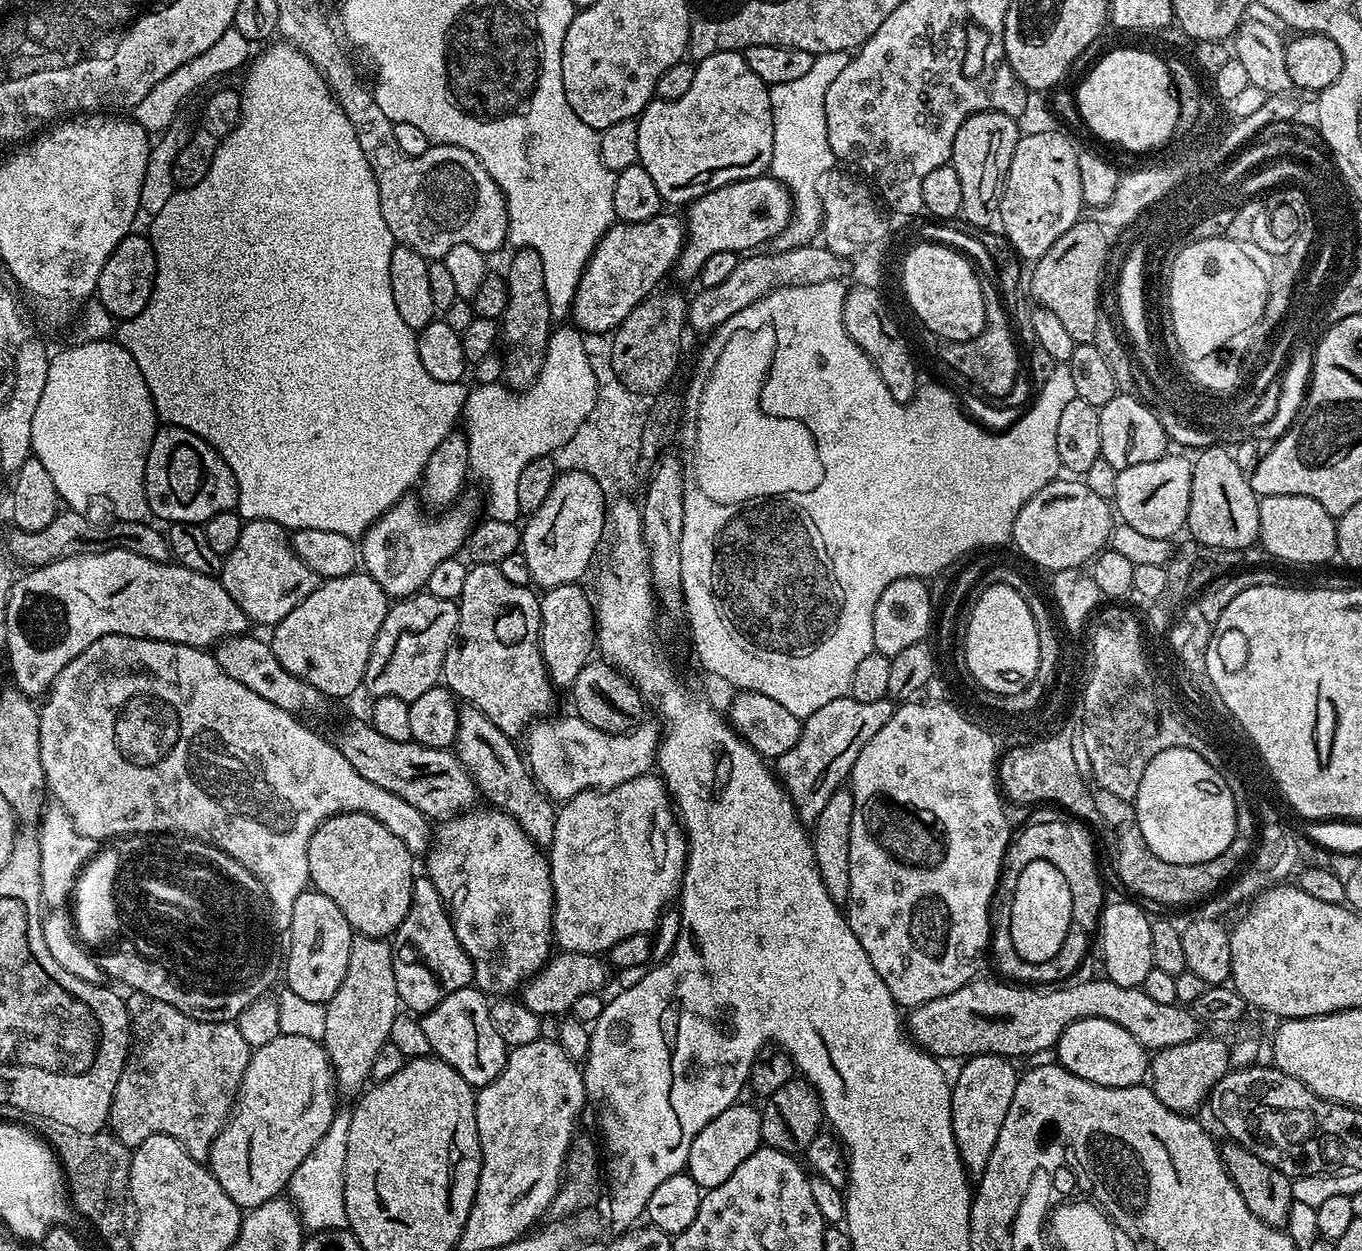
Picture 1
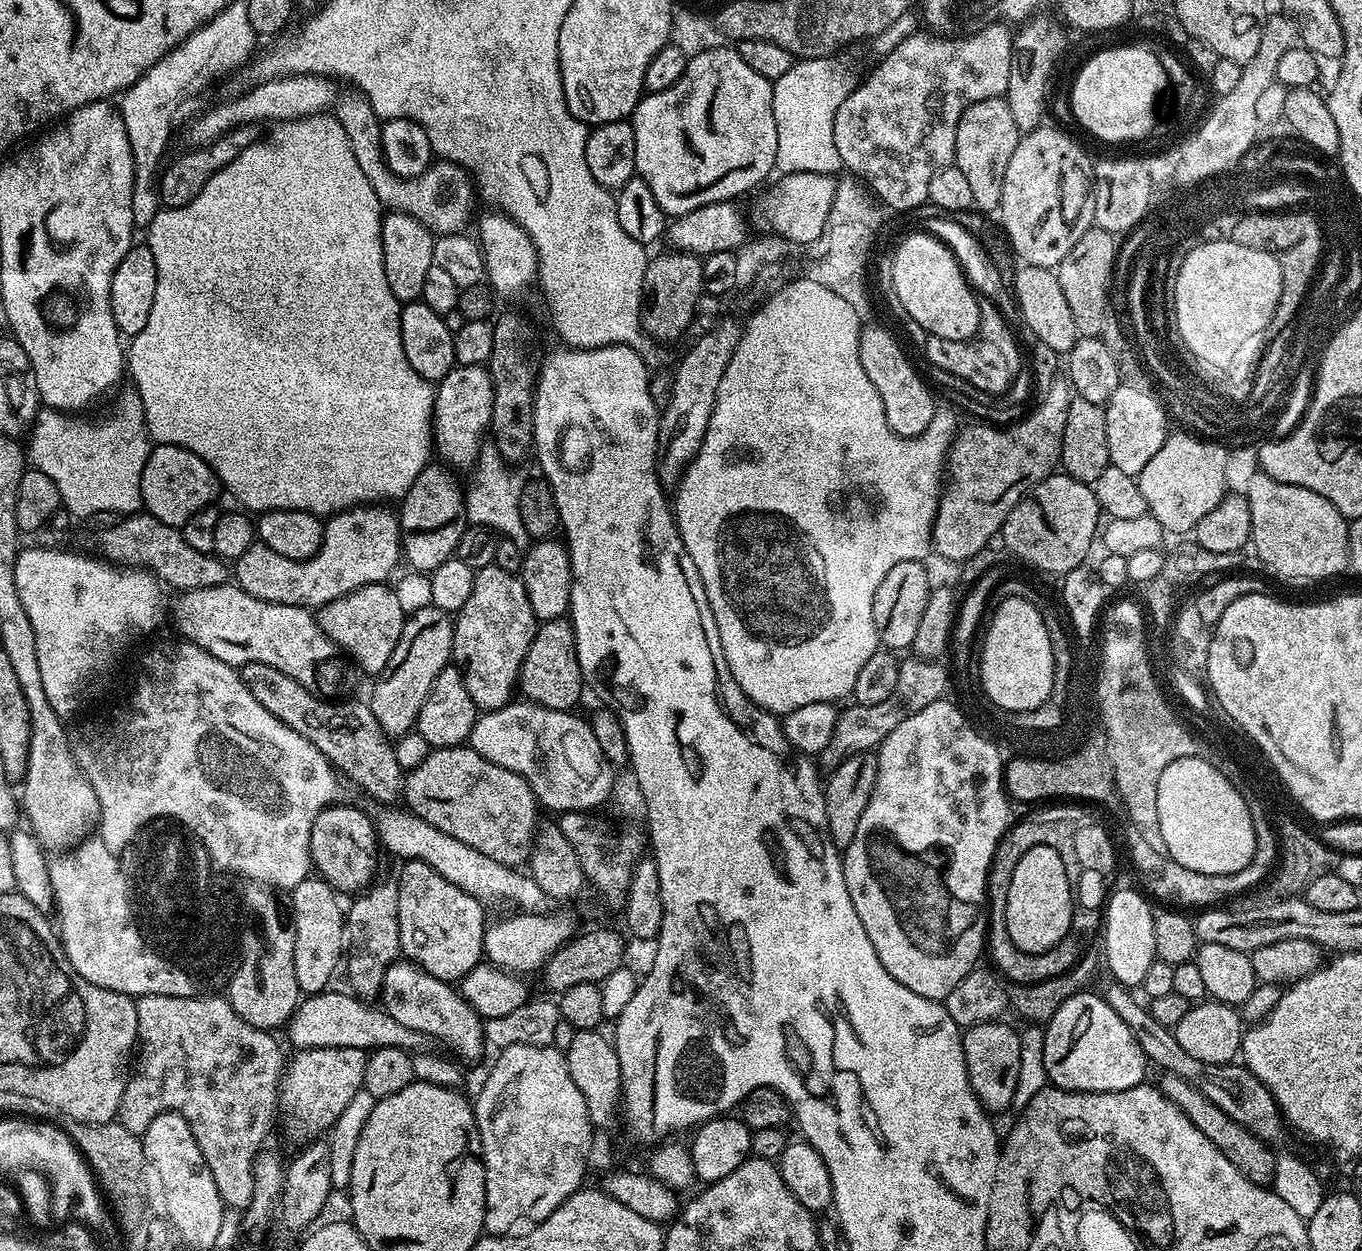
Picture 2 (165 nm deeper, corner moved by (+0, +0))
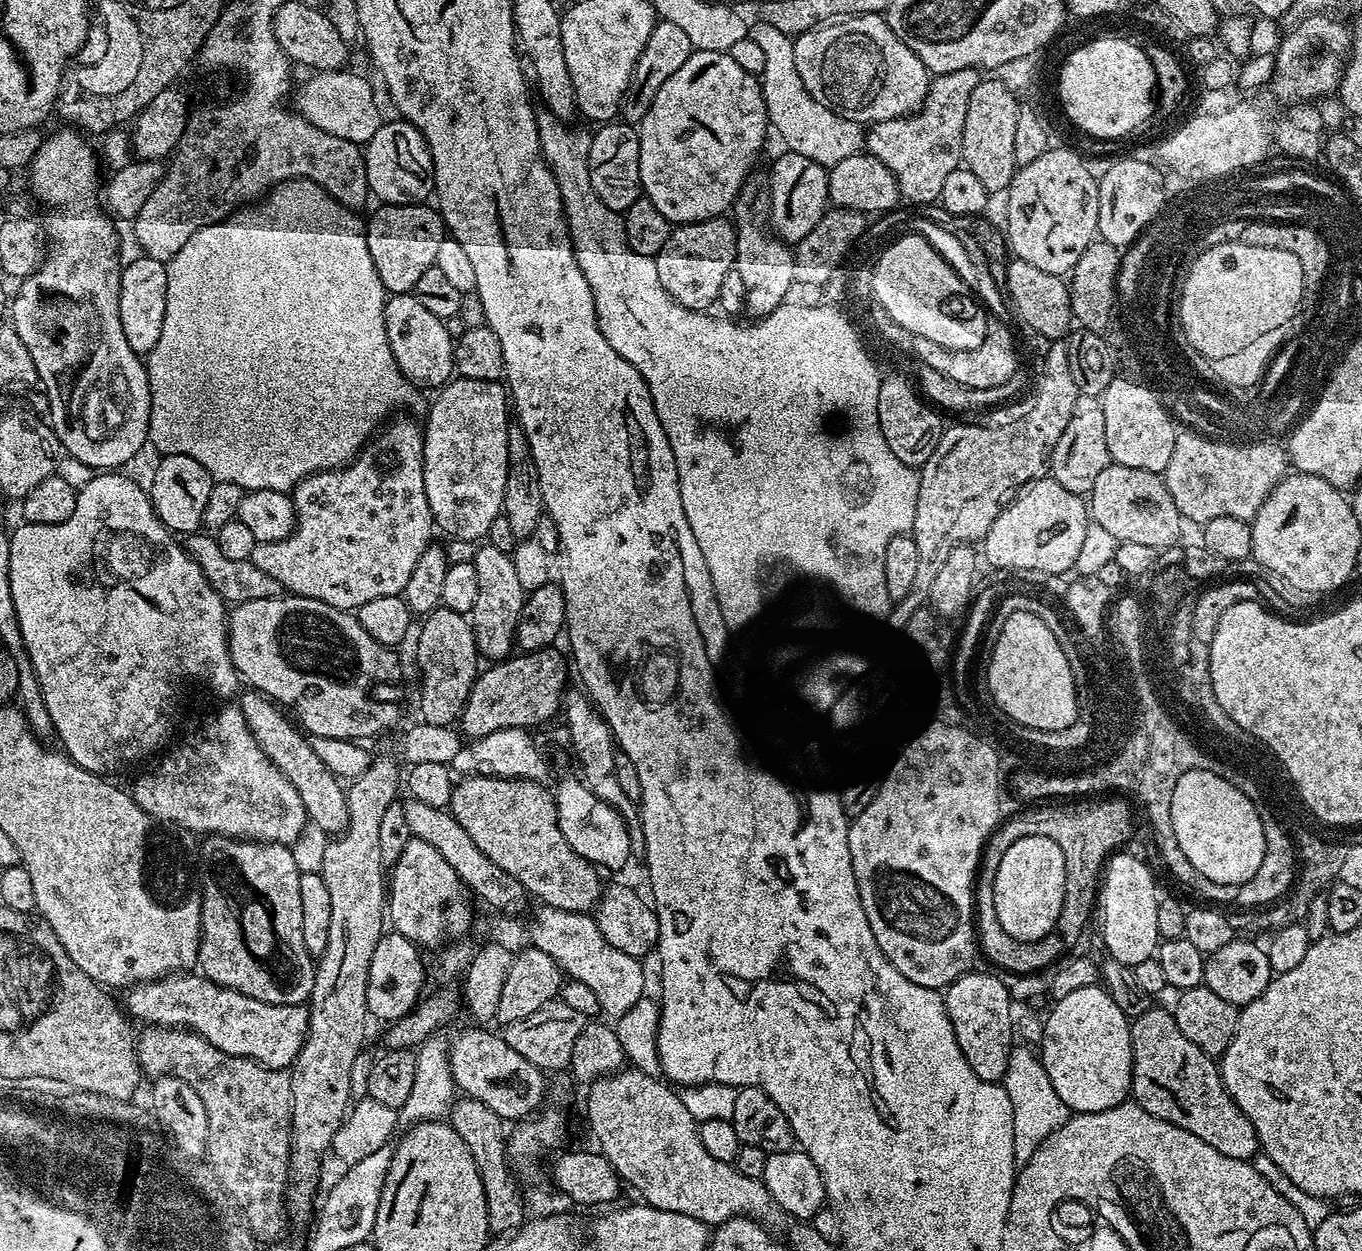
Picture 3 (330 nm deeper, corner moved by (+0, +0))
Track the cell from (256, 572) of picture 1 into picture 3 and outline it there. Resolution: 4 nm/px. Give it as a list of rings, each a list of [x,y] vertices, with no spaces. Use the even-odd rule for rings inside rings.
[[[400,420],[397,424],[391,424],[389,423],[383,430],[377,431],[361,448],[359,456],[351,464],[346,464],[343,468],[331,468],[325,472],[315,472],[307,476],[302,482],[298,482],[298,486],[292,489],[290,493],[296,507],[296,528],[294,531],[278,542],[256,543],[254,546],[254,554],[251,558],[254,566],[258,566],[258,570],[262,570],[270,578],[274,578],[274,582],[278,582],[285,593],[302,598],[314,598],[318,602],[326,602],[326,606],[345,610],[361,608],[363,604],[371,602],[373,598],[386,598],[403,593],[404,587],[414,571],[414,566],[418,563],[418,558],[422,557],[423,552],[433,543],[434,523],[430,505],[426,500],[426,489],[423,482],[424,433],[421,425],[419,423],[416,425],[412,420]]]

